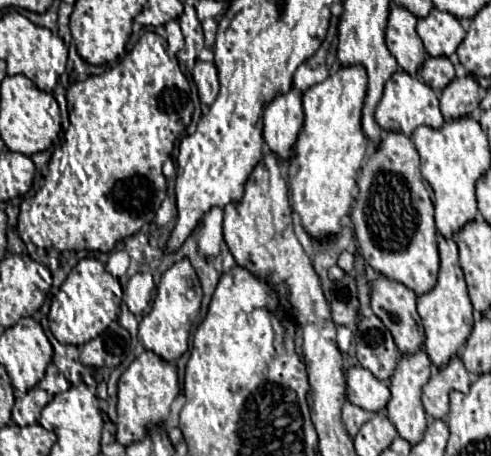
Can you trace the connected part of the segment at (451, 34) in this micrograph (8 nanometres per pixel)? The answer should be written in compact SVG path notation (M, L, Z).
M433 7L427 17L417 19L417 33L427 53L433 57L437 55L449 57L451 53L455 53L457 45L465 37L461 21L447 11L439 11L437 7Z

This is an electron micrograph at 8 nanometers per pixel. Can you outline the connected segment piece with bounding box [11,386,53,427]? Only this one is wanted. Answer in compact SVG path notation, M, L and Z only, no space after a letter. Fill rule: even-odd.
M38 386L29 390L25 396L16 399L11 414L13 422L20 427L36 423L40 418L41 410L52 398Z

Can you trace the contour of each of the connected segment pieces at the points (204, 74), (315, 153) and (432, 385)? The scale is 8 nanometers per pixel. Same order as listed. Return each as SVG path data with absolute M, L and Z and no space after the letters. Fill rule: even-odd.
M197 61L195 69L193 69L193 81L197 85L201 105L209 107L215 101L217 93L219 93L219 81L217 81L217 69L215 69L215 65L213 63Z
M341 65L325 81L303 93L305 123L295 143L295 157L289 163L289 187L293 191L293 207L311 237L339 233L339 219L349 213L355 201L355 181L369 143L361 129L365 95L367 71L363 65Z
M457 355L451 357L451 361L445 367L437 369L435 375L423 387L425 411L431 417L445 419L449 411L449 391L457 389L461 393L467 393L469 385L471 385L471 375L465 369L463 361Z

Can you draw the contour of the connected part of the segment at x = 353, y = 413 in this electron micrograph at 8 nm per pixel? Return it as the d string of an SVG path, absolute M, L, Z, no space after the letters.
M353 403L343 405L343 423L345 423L351 437L355 437L355 433L363 425L363 421L367 421L367 417L371 417L369 411L365 411L365 409L361 409L361 407L353 405Z

